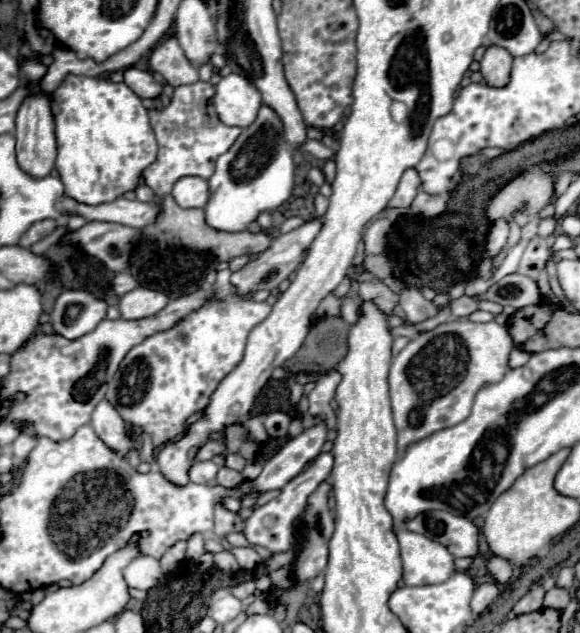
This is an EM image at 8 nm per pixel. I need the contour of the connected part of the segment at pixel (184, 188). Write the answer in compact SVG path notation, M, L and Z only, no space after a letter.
M180 177L174 183L172 197L180 207L186 207L186 209L204 207L208 197L208 181L200 177Z

